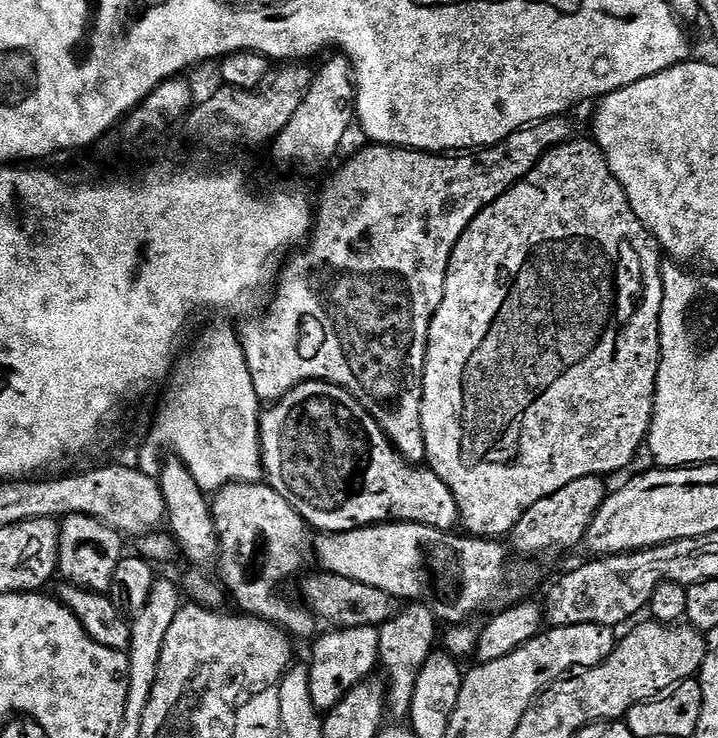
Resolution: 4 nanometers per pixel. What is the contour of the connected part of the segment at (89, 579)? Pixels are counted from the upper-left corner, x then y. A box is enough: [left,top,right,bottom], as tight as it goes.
[59,514,126,593]

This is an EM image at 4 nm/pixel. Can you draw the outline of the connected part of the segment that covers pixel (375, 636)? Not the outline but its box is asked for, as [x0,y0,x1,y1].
[308,626,380,714]

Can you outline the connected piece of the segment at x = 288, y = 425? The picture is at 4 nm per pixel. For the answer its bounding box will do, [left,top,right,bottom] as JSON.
[260,380,460,534]

